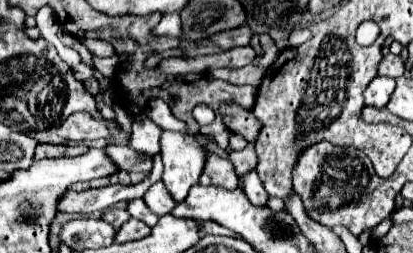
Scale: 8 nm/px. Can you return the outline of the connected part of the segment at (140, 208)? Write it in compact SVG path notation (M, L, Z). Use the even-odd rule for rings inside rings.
M131 199L131 201L127 201L127 211L131 213L131 217L137 217L137 219L145 221L147 225L155 225L157 223L157 217L151 215L151 211L147 209L147 205L145 205L143 199Z

